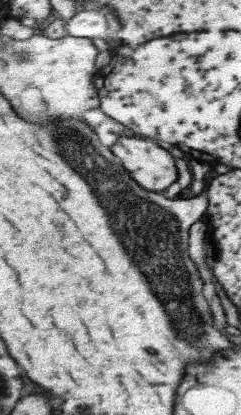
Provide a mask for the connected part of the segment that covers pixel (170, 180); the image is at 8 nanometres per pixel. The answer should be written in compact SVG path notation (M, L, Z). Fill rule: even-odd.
M117 136L111 139L110 146L134 180L146 190L162 192L179 180L177 160L152 140Z

